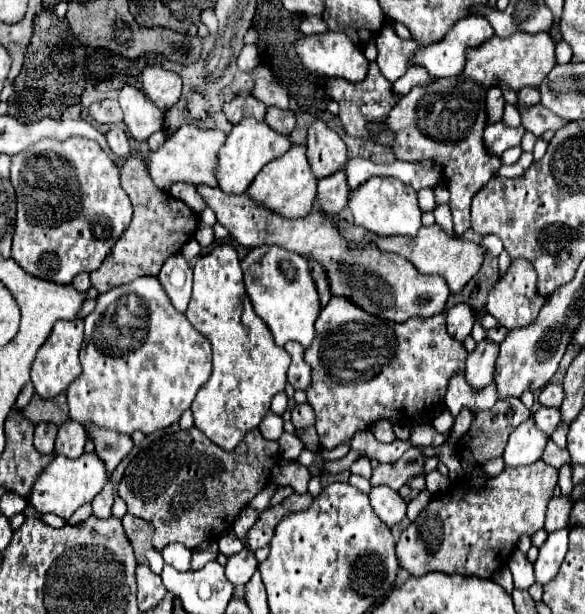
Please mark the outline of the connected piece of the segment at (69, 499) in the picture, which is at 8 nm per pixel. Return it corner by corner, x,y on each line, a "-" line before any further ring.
85,452
83,456
71,460
71,458
65,458
61,454
57,454
57,458
41,472
39,480
35,482
35,488
33,488
33,494
29,496
29,504
37,510
37,512
51,512
51,514
57,514
65,520
71,518
71,514
81,508
83,504
89,504
101,490
103,490
103,484
109,482
109,474
107,470
103,468
103,460
99,460
99,456
95,452

